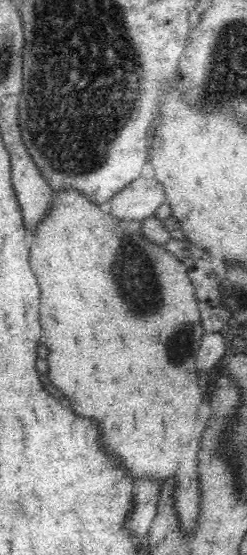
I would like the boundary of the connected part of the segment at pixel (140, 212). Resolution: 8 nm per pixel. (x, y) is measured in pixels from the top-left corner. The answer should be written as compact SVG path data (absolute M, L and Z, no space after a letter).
M139 176L137 181L121 189L107 207L110 209L110 215L118 221L143 223L147 217L154 216L164 202L163 186L156 181L155 177L143 179Z

